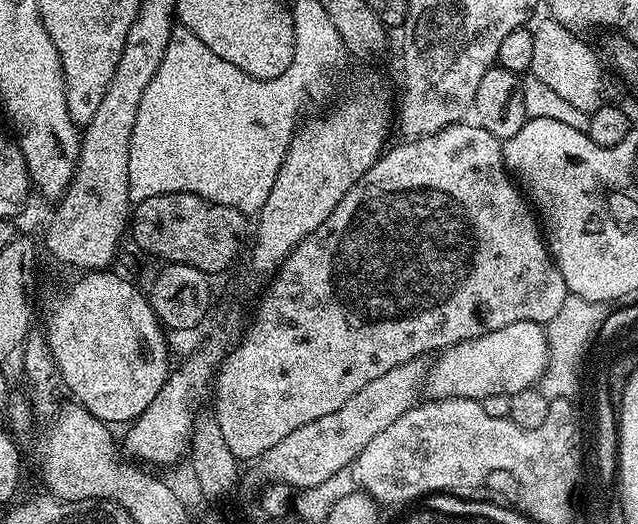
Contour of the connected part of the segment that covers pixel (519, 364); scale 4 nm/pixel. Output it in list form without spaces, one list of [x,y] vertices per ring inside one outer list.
[[[529,320],[514,322],[510,326],[502,326],[502,330],[494,330],[490,334],[482,334],[478,338],[463,340],[445,348],[435,357],[435,360],[436,365],[433,363],[429,367],[426,377],[426,392],[431,399],[466,398],[481,401],[491,398],[494,394],[513,396],[518,394],[518,390],[533,387],[544,375],[544,370],[548,367],[548,337],[541,325]]]

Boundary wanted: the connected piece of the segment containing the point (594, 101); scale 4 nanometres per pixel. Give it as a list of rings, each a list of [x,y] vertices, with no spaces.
[[[549,16],[543,17],[543,19],[537,25],[535,24],[532,31],[534,43],[533,59],[529,68],[531,75],[534,75],[540,82],[549,86],[550,90],[555,90],[570,105],[591,114],[598,107],[598,93],[604,80],[604,74],[602,74],[597,56],[588,45],[580,41],[583,39],[577,38],[575,33],[572,33],[566,27],[562,27],[557,20]]]

